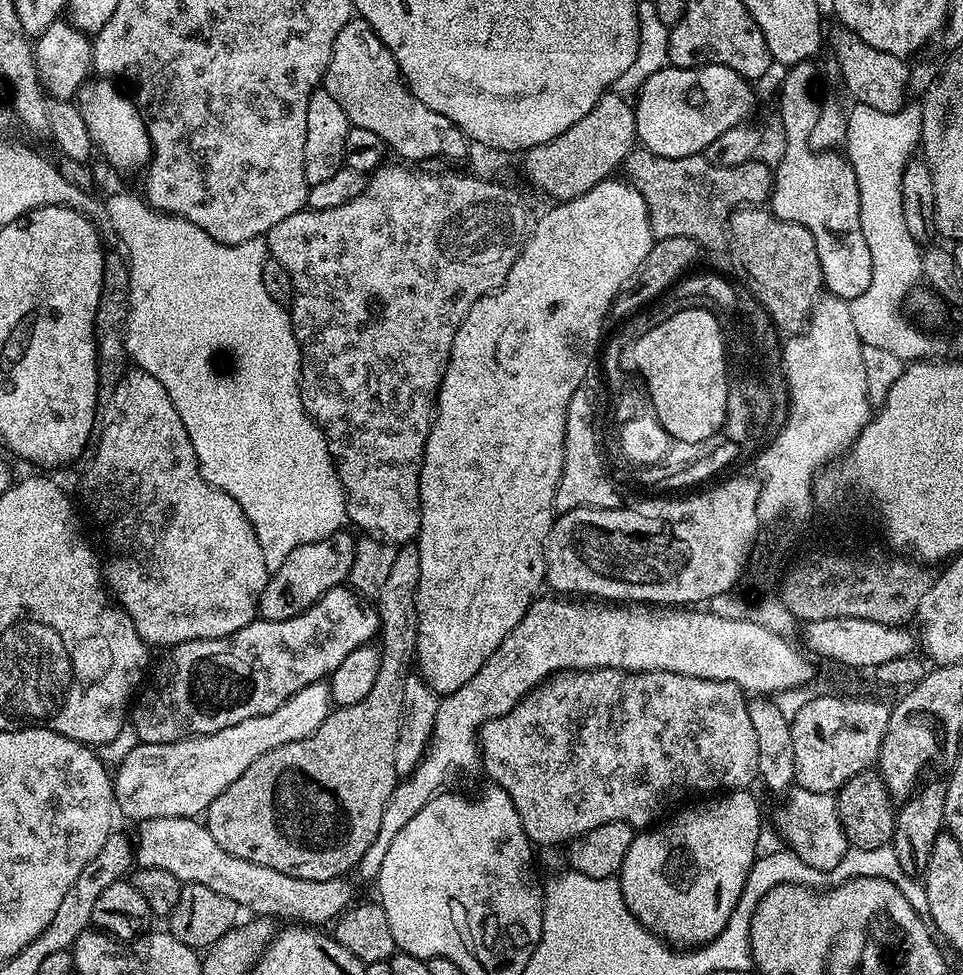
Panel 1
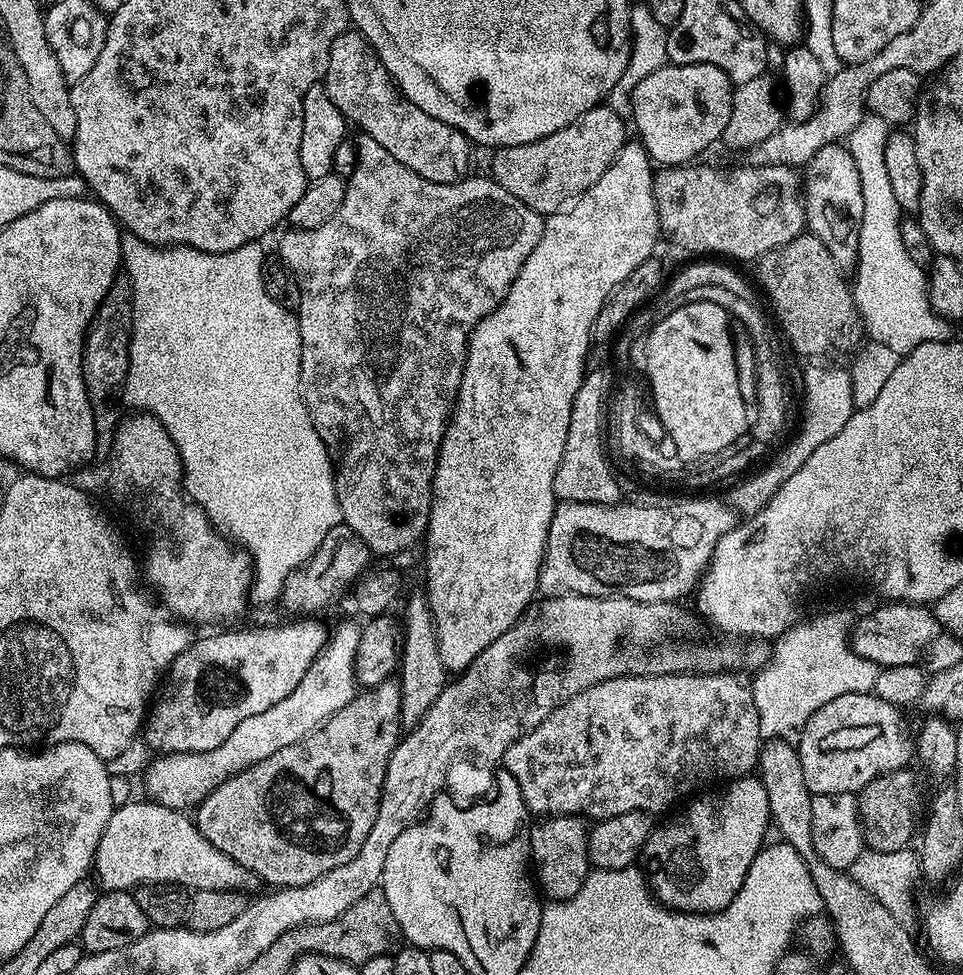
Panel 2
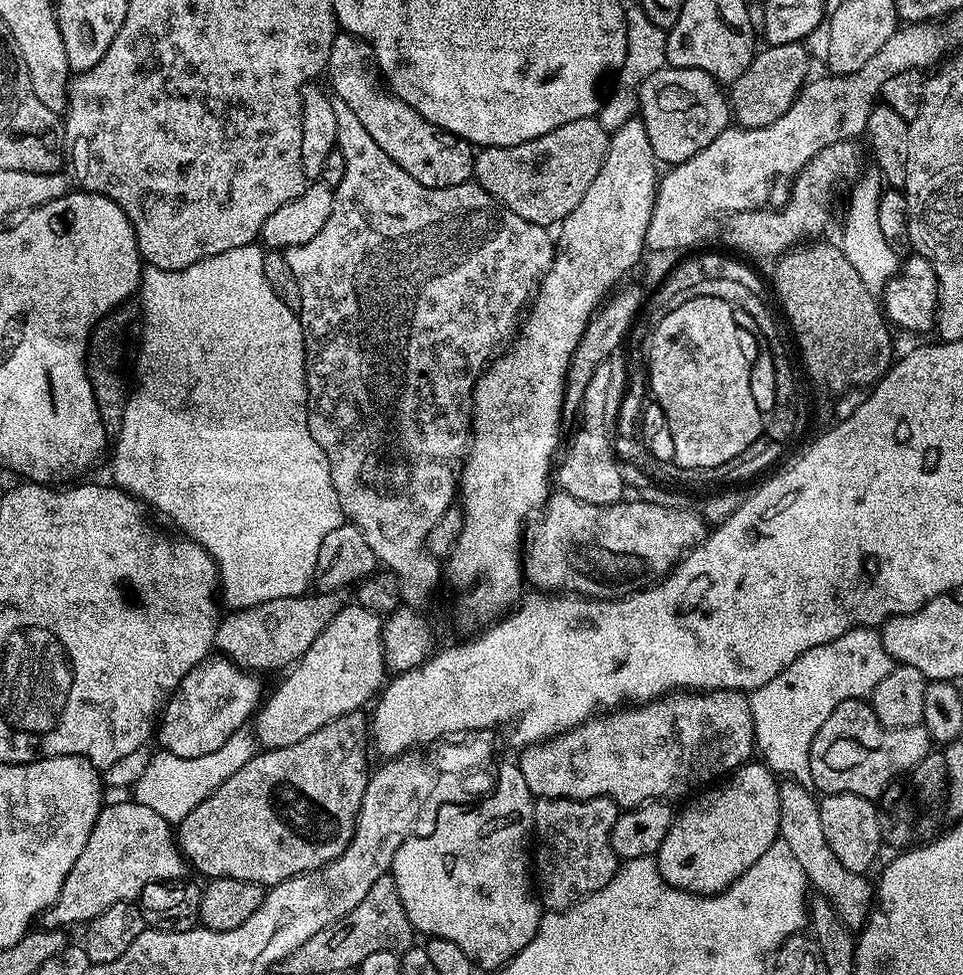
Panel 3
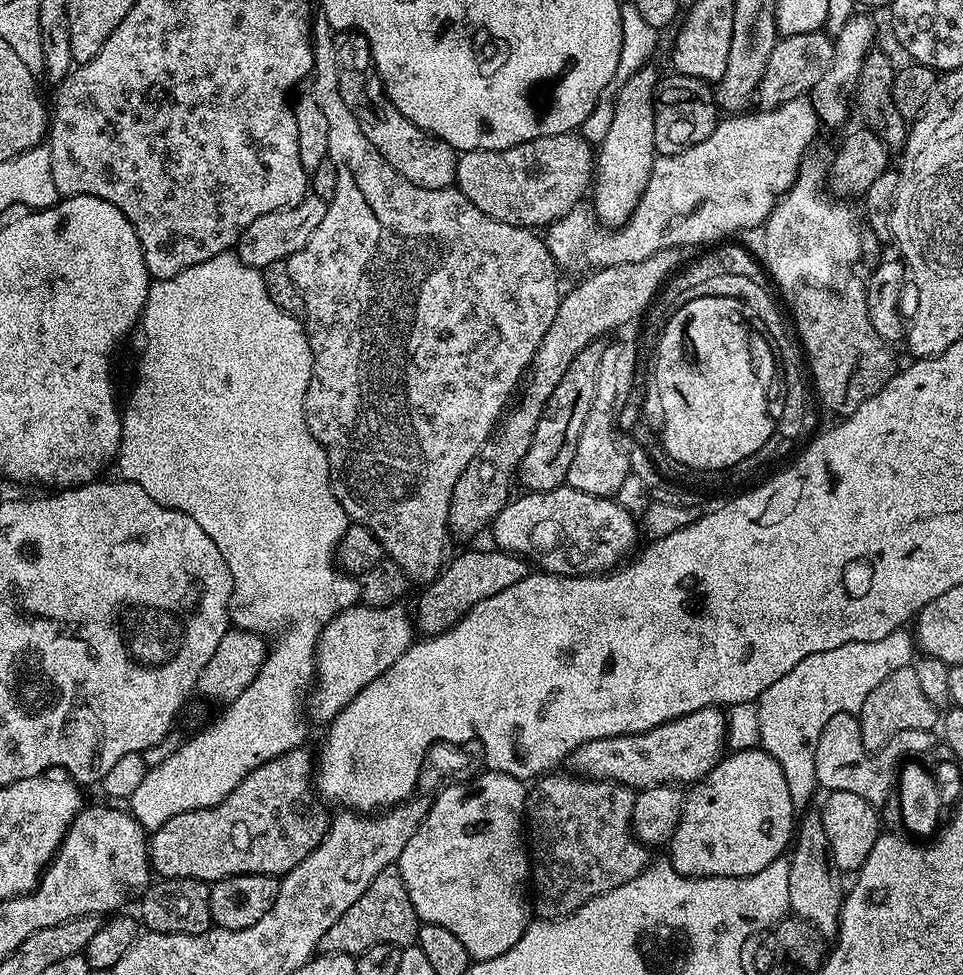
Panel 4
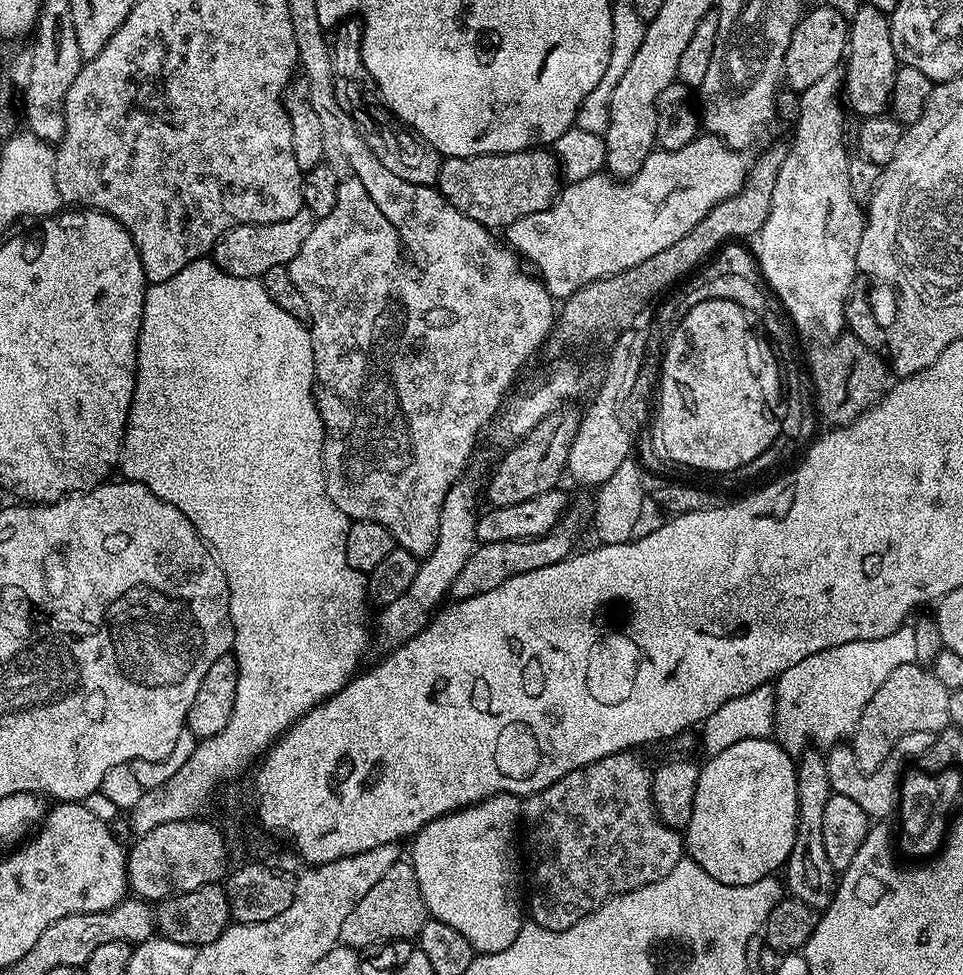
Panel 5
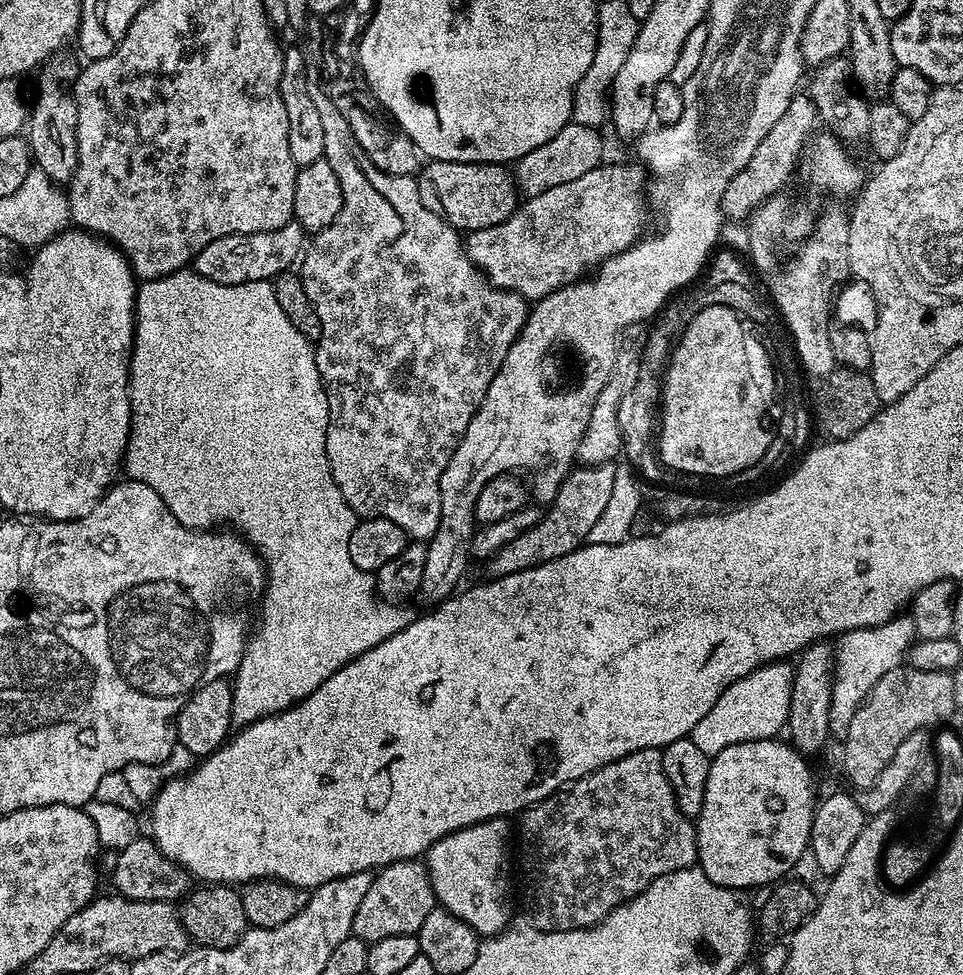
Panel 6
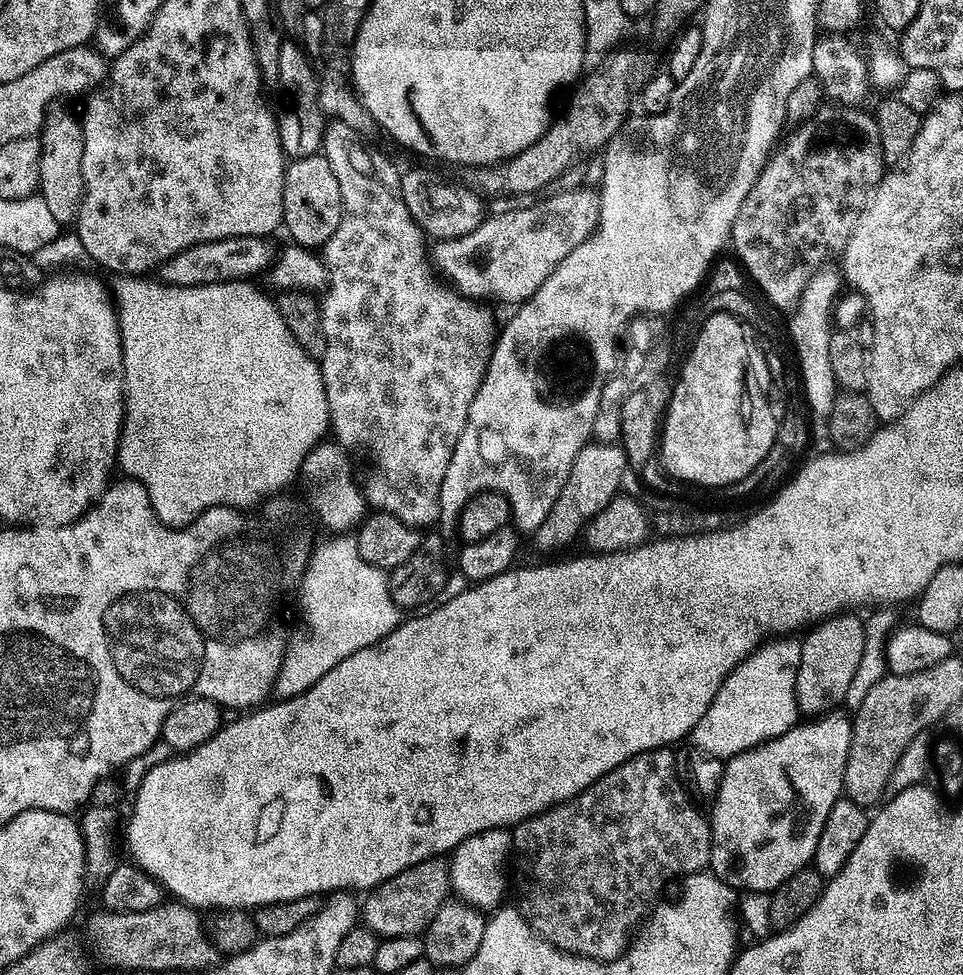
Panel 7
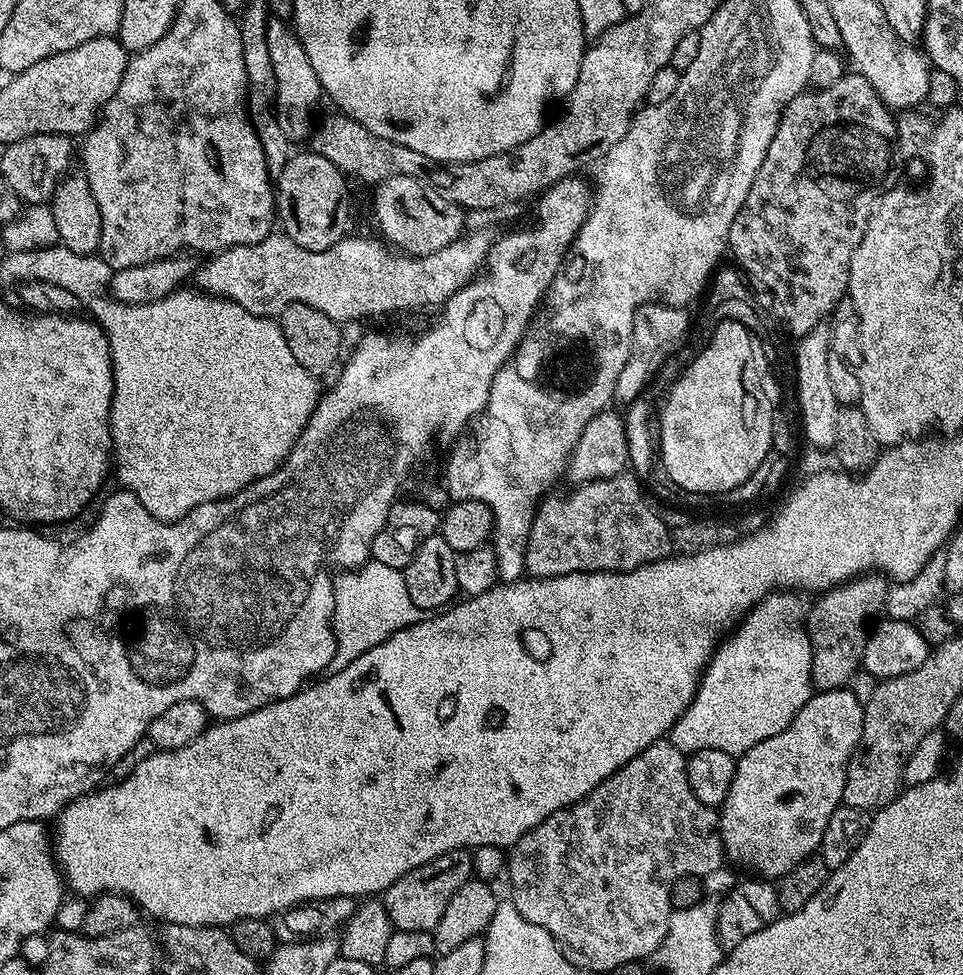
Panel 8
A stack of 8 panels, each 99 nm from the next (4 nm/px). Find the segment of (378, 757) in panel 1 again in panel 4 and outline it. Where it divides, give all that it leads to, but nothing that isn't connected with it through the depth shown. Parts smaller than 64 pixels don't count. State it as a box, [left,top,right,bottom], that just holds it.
[148,746,330,882]

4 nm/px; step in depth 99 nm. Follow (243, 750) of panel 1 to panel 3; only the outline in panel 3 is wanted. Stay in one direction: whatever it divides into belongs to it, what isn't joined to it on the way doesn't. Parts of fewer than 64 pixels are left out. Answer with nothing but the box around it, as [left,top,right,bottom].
[254,603,386,749]

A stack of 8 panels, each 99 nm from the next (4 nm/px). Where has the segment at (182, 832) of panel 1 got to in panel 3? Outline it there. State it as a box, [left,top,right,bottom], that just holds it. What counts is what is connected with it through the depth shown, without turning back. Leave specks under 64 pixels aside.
[43,798,186,926]

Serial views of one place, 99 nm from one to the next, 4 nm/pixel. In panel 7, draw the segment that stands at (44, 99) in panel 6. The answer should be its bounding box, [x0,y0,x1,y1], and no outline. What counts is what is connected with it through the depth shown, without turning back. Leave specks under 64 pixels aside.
[38,106,84,226]

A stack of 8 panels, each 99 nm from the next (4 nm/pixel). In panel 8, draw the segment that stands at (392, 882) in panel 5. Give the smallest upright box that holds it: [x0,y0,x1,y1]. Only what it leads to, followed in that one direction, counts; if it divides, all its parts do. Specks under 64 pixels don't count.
[382,848,474,932]

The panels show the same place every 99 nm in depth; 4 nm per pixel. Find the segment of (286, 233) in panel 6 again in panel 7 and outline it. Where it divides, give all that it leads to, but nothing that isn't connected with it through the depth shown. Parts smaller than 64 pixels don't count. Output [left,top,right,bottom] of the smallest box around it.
[158,236,274,286]

